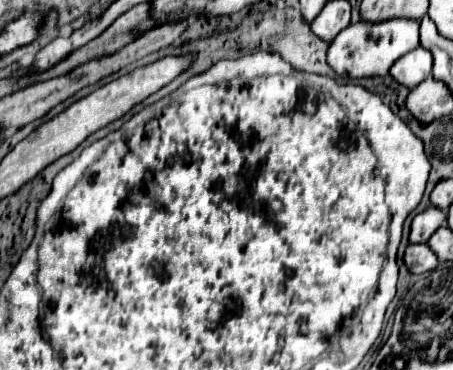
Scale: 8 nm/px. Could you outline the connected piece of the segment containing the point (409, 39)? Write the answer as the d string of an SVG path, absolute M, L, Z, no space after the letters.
M392 18L384 22L356 22L344 28L330 44L328 50L328 64L336 70L336 74L348 74L350 78L364 78L364 76L386 76L392 64L420 46L420 22L408 18Z

